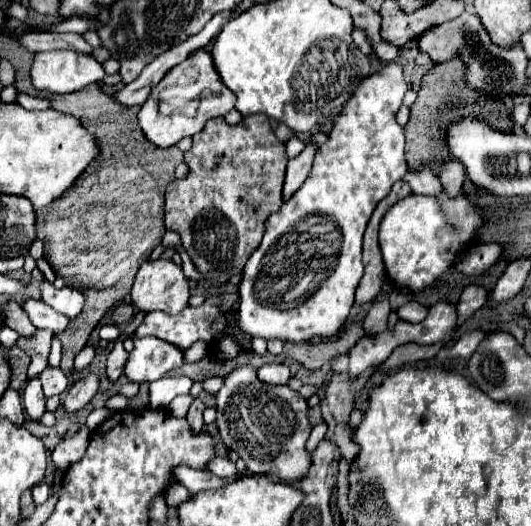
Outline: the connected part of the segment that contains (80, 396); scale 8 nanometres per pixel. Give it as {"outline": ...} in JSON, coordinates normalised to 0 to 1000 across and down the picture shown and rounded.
{"outline":[[[164,713],[164,717],[149,721],[145,728],[137,728],[122,762],[119,762],[122,785],[137,789],[149,778],[156,778],[171,762],[171,755],[183,747],[183,740],[186,740],[186,717],[183,713]]]}

